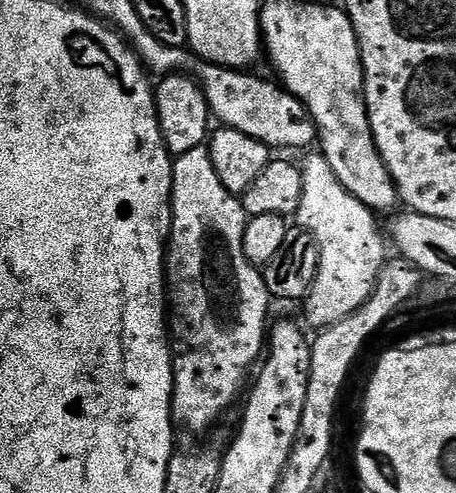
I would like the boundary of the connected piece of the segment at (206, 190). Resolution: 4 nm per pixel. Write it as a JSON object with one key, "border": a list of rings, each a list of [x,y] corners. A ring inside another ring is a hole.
{"border":[[[209,145],[192,148],[190,152],[175,157],[173,163],[172,217],[166,251],[168,337],[174,359],[172,417],[181,429],[183,426],[186,430],[202,432],[212,427],[234,400],[243,395],[247,385],[246,373],[255,369],[264,354],[264,343],[268,338],[266,313],[272,299],[263,271],[244,256],[246,209],[236,195],[220,184]]]}

